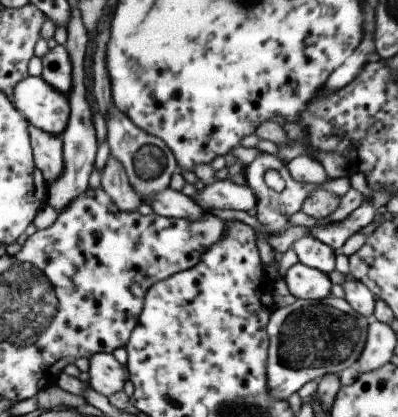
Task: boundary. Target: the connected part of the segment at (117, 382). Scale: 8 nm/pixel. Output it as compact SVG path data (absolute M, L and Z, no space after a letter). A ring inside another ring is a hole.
M97 353L90 358L89 386L91 391L111 396L123 389L125 384L124 366L115 358L113 353Z

